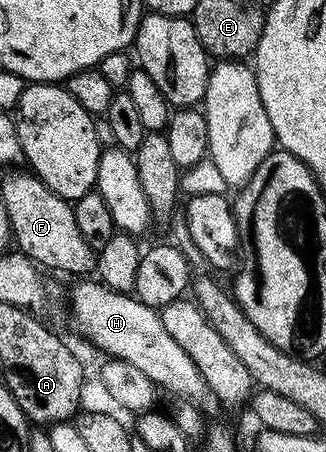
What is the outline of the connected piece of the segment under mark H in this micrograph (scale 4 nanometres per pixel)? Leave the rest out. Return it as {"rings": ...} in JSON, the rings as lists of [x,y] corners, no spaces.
{"rings":[[[79,279],[71,289],[71,317],[75,325],[108,358],[133,363],[160,387],[169,389],[180,402],[196,405],[205,415],[221,409],[217,395],[211,393],[207,380],[197,371],[193,359],[181,351],[177,339],[165,331],[162,316],[141,303],[131,293],[119,293],[98,280]]]}

